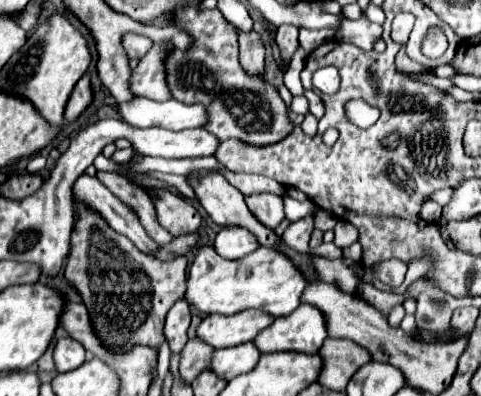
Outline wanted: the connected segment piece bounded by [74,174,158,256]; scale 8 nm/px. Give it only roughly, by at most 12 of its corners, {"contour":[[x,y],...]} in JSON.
{"contour":[[82,174],[76,200],[90,204],[140,252],[156,256],[136,212],[100,180]]}

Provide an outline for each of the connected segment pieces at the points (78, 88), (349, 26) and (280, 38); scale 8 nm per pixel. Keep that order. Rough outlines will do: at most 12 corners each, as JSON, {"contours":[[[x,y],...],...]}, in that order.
{"contours":[[[90,74],[82,76],[66,104],[68,124],[92,102]],[[364,16],[342,20],[336,40],[366,52],[382,36],[382,26]],[[278,26],[276,44],[290,62],[298,48],[298,28]]]}

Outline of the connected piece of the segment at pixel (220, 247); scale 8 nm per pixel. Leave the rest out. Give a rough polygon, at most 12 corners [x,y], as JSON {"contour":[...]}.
{"contour":[[240,226],[222,228],[214,248],[222,258],[242,258],[258,240]]}

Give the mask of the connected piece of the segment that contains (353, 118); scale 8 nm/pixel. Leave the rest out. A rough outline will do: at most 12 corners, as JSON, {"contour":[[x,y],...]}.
{"contour":[[360,99],[348,101],[348,120],[370,127],[380,116],[378,108]]}

